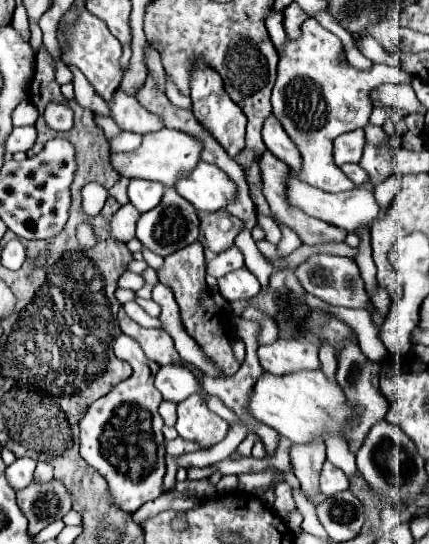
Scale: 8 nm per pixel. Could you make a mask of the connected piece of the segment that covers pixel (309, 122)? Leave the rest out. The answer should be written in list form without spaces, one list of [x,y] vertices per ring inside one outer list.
[[[307,19],[301,25],[299,39],[287,39],[279,55],[277,65],[277,83],[271,95],[273,115],[281,121],[283,129],[297,145],[303,169],[297,175],[301,181],[323,189],[329,193],[338,193],[353,189],[351,179],[333,163],[333,141],[337,135],[365,127],[371,115],[369,87],[377,83],[411,83],[409,77],[399,67],[385,63],[373,63],[371,69],[355,69],[343,55],[343,45],[339,37],[315,19]]]

